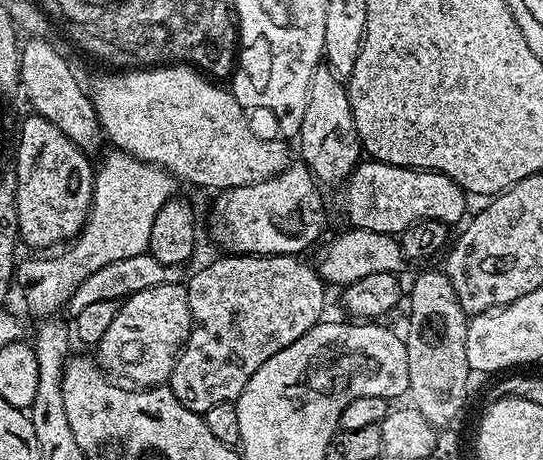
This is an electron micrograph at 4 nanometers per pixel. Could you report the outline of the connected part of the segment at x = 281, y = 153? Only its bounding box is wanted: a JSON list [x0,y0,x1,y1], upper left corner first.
[85,65,289,189]

